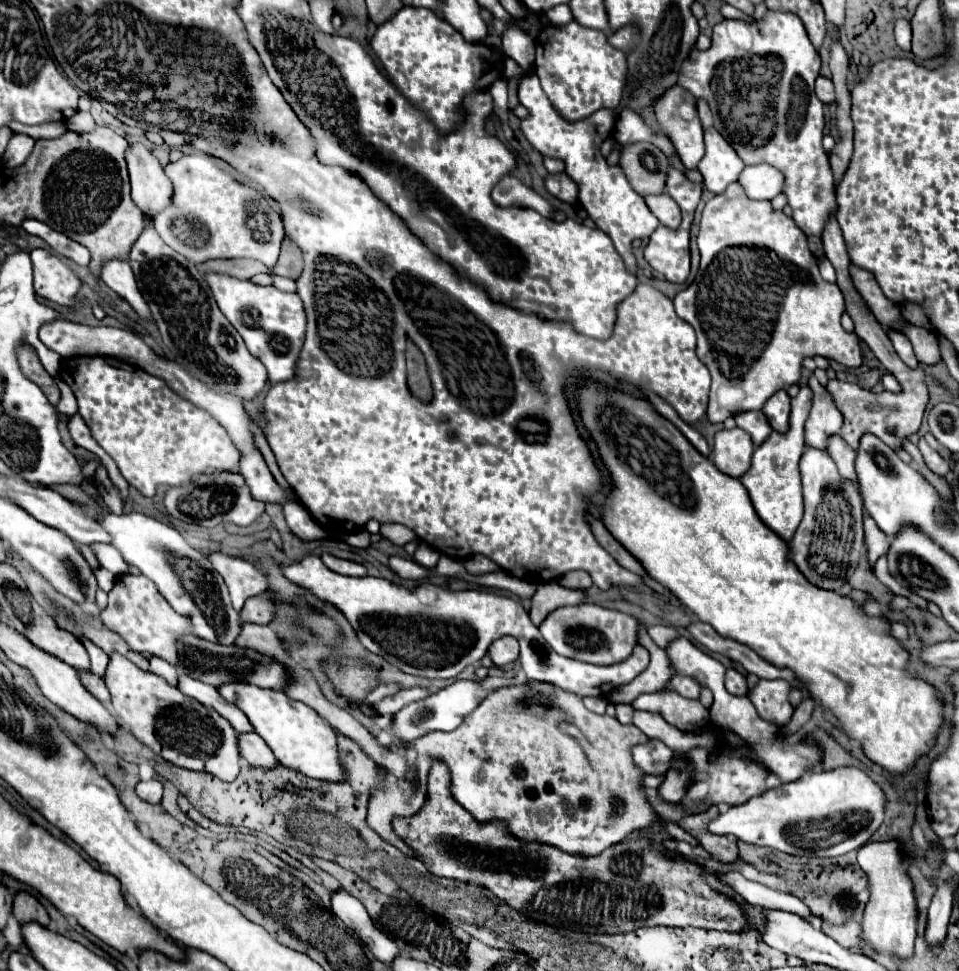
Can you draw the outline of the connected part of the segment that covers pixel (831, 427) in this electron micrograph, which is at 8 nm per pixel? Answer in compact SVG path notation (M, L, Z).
M814 375L808 377L808 387L812 389L814 399L812 399L810 417L806 421L806 443L812 447L826 449L828 435L840 431L840 427L844 423L844 415L836 407L828 389L824 385L820 385Z

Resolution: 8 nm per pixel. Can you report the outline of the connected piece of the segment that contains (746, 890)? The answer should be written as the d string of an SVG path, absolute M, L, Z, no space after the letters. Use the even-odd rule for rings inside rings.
M732 871L726 875L720 875L728 885L732 885L736 889L736 893L750 905L762 905L766 909L780 909L780 911L788 911L788 913L796 913L808 921L812 921L816 927L820 927L820 917L816 917L798 897L790 895L790 893L782 893L782 891L774 891L762 883L756 881L748 881L746 877L742 877L740 873Z

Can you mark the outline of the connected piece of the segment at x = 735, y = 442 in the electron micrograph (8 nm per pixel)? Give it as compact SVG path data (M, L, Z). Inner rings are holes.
M740 427L722 429L714 437L714 465L730 477L740 477L748 471L752 451L752 437Z

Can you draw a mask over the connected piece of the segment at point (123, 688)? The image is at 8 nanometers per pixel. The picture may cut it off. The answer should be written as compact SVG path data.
M116 651L110 655L104 683L112 695L114 715L142 745L150 747L156 755L178 767L208 771L224 781L236 779L240 769L236 731L230 727L230 723L224 723L216 711L204 707L192 697L182 695L162 677L140 669Z

